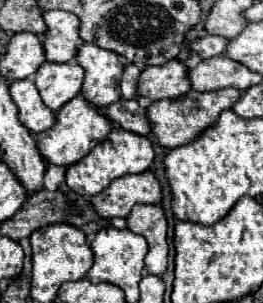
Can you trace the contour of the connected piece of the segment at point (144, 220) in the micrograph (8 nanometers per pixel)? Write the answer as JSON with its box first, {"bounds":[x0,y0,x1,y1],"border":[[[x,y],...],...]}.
{"bounds":[127,204,167,276],"border":[[[137,204],[131,214],[127,216],[127,228],[131,232],[141,234],[147,244],[149,252],[145,256],[145,268],[149,274],[161,276],[167,268],[167,220],[163,214],[161,206],[147,206],[147,204]]]}

